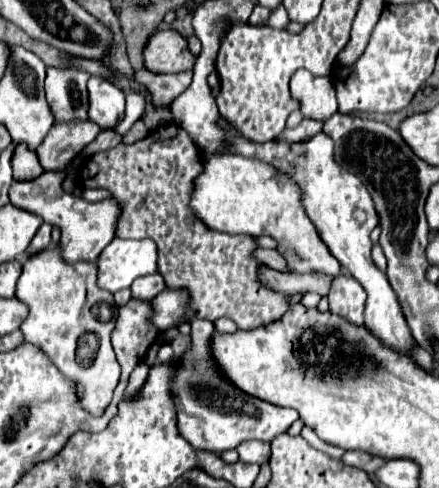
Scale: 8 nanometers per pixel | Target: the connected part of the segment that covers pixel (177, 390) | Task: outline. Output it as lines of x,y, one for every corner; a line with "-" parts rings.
195,320
191,322
191,326
191,346
179,358
175,358
177,372
175,380
171,380
171,390
177,410
179,434
185,436
185,440
195,450
209,450
219,454
225,450
233,450
243,440
255,438
261,442
271,442
299,418
293,408
281,408
249,396
247,392
225,380
211,350
215,324
209,320

